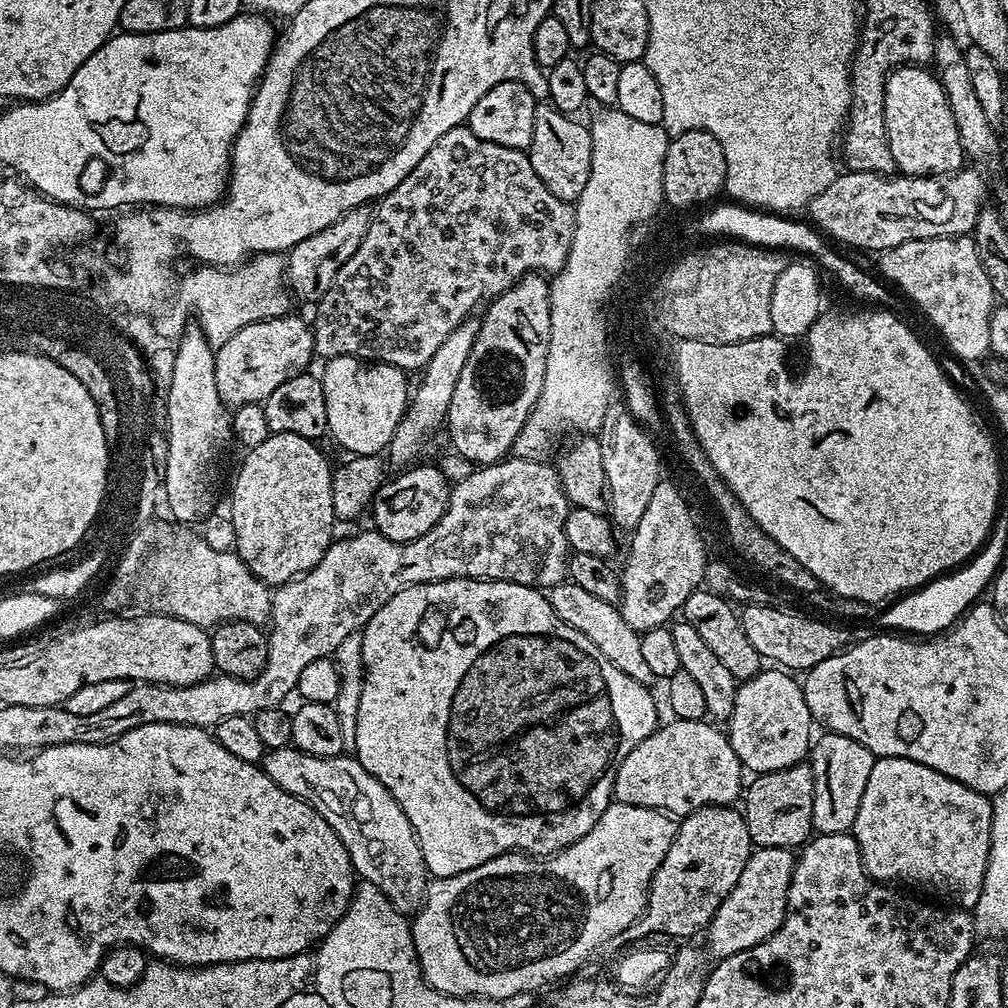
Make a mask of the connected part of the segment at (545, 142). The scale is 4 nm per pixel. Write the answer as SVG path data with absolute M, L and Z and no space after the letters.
M551 106L537 107L534 138L526 151L538 178L542 178L550 194L575 202L582 190L586 190L592 169L592 134L587 123L579 124L576 118Z

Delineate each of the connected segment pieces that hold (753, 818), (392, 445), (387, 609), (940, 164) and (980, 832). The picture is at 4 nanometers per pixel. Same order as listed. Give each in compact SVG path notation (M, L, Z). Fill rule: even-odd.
M801 762L786 770L762 772L747 785L742 796L744 821L756 848L780 847L799 849L813 835L814 774L812 765ZM752 784L752 785L751 785Z
M469 318L452 331L450 338L438 346L438 354L430 358L428 365L422 370L424 376L420 380L420 389L411 393L408 409L398 422L398 430L390 438L386 449L386 457L396 470L404 470L413 463L412 460L420 452L428 436L436 431L448 419L450 398L454 394L454 386L458 386L458 374L462 374L462 366L466 366L466 358L470 358L470 350L474 346L474 338L480 329L480 320Z
M467 578L434 580L430 584L415 584L409 588L403 588L401 592L394 594L394 598L387 600L364 625L362 629L362 662L364 663L364 685L362 686L362 702L358 706L354 752L360 758L368 758L364 756L372 756L377 752L384 759L377 762L376 768L374 764L374 774L379 778L381 784L391 790L392 797L400 803L406 818L410 818L410 826L416 831L416 841L422 850L424 865L428 868L429 877L432 878L457 876L466 870L474 870L474 866L482 866L482 862L490 862L494 857L507 852L523 852L533 858L547 858L556 855L564 848L569 848L571 844L578 842L578 838L590 834L590 830L594 830L598 818L602 818L602 814L609 804L613 803L612 787L616 777L616 767L620 765L621 760L626 758L626 754L630 754L630 750L634 750L634 746L638 746L638 742L642 742L658 727L656 700L632 677L635 675L631 671L614 666L614 662L610 662L610 658L606 658L606 654L602 654L602 650L598 650L598 646L594 646L594 642L590 642L590 638L586 638L586 634L582 634L574 626L570 626L562 618L558 618L558 614L552 609L552 603L548 601L547 595L541 589L526 584L515 584L509 580L469 580Z
M924 66L893 68L884 84L884 121L890 154L897 169L905 176L950 176L965 167L966 157L958 138L958 126L954 126L954 114L950 114L950 102L940 84L939 75Z
M881 756L870 770L850 832L856 837L864 869L872 879L889 886L905 884L908 888L929 888L945 896L949 905L972 910L982 894L990 854L991 825L992 802L985 793L970 790L962 782L910 758Z

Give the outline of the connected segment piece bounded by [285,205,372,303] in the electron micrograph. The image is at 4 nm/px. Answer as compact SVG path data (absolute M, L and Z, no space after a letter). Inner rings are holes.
M364 205L356 207L340 216L338 222L332 223L324 231L319 231L316 235L311 235L308 239L303 239L292 249L289 249L286 265L285 279L291 295L306 300L310 303L318 302L324 296L329 286L333 284L337 277L337 271L354 256L354 251L358 250L369 228L371 220L371 209Z

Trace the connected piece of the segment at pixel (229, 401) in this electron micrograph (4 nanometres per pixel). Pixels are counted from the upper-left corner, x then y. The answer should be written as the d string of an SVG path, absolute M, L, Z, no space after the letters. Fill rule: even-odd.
M285 314L275 316L273 320L259 320L242 330L235 332L220 348L215 349L216 365L214 377L217 382L221 402L229 409L235 410L244 404L260 404L267 396L274 394L282 382L301 375L304 368L314 360L314 332L300 316Z

